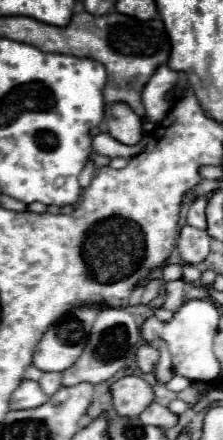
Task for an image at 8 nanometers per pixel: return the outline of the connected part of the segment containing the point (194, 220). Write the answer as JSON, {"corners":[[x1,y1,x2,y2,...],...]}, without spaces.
{"corners":[[201,196,193,202,193,206,187,212,187,224,195,226,199,230,207,230,207,218,205,218,205,206,207,206,207,198]]}

